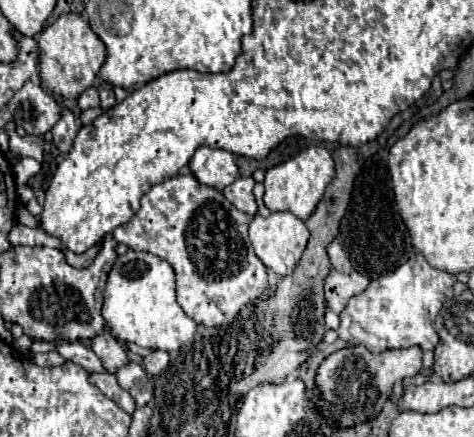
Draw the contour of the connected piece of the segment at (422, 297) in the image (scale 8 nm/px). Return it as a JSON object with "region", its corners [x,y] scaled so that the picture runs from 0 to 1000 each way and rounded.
{"region":[[[873,581],[827,627],[785,641],[764,673],[747,677],[734,691],[734,700],[717,719],[722,741],[713,746],[713,769],[734,787],[764,787],[785,805],[861,792],[916,801],[924,787],[916,732],[932,696],[958,677],[958,645],[958,627],[920,618],[899,600],[890,581]]]}

